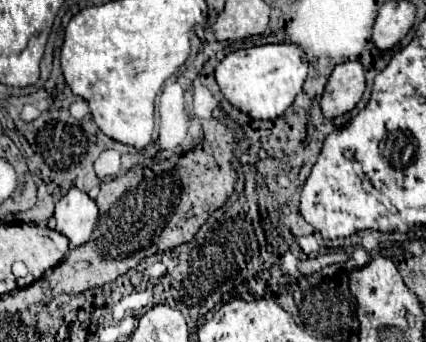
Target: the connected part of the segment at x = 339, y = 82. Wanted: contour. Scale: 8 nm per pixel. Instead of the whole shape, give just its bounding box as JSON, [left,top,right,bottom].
[321,60,365,118]

